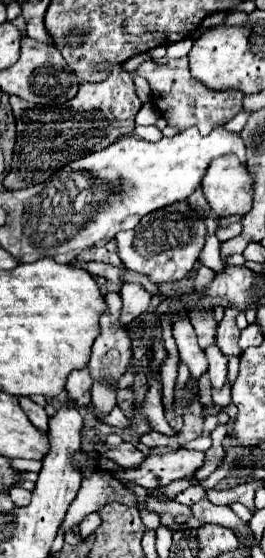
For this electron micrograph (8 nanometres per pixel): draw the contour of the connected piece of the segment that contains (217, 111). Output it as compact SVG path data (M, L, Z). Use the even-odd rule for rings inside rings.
M168 58L166 62L154 62L146 60L138 66L136 74L144 76L152 90L152 104L160 112L160 116L166 118L168 126L174 126L178 130L186 130L190 126L196 126L202 134L208 134L214 130L214 126L222 126L228 120L232 120L242 110L242 98L244 94L238 90L224 90L216 92L192 78L188 70L188 58ZM234 100L234 106L232 106Z

